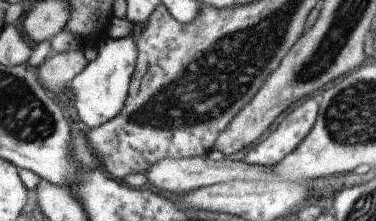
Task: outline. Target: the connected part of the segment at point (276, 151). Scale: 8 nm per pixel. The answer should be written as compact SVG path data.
M313 99L301 102L289 114L281 118L281 122L251 148L242 160L249 166L261 168L274 167L275 176L278 174L279 162L291 152L307 136L318 114L318 104Z

